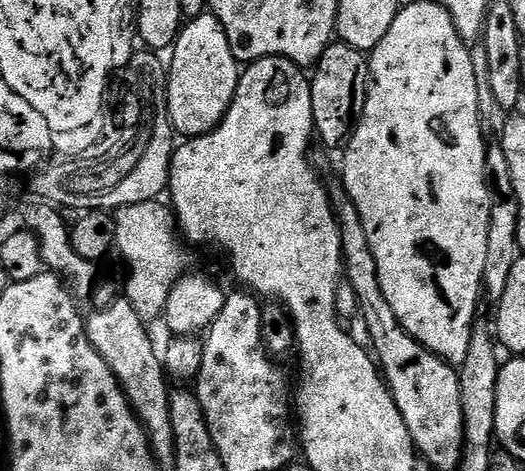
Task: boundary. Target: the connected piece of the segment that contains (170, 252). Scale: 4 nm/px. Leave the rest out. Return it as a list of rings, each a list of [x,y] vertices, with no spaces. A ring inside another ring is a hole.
[[[153,200],[118,208],[114,214],[114,246],[130,271],[127,275],[126,292],[124,291],[125,298],[147,323],[151,322],[151,319],[158,320],[164,314],[167,297],[182,275],[198,268],[196,255],[183,249],[179,243],[174,212],[163,204],[160,200]]]

